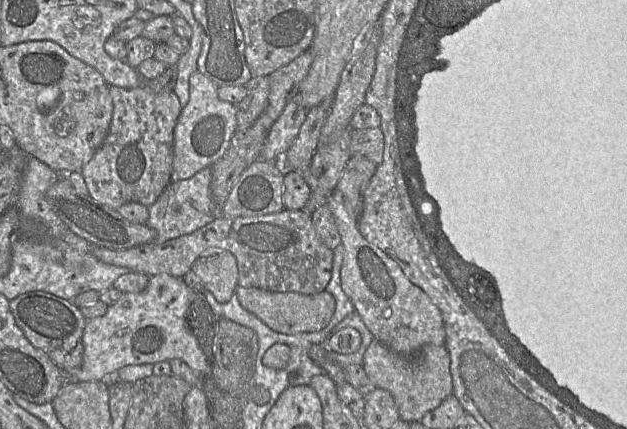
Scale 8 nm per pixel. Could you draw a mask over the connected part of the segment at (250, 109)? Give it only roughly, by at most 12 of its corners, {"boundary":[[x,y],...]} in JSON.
{"boundary":[[268,76],[252,77],[236,105],[237,131],[244,131],[268,104]]}

